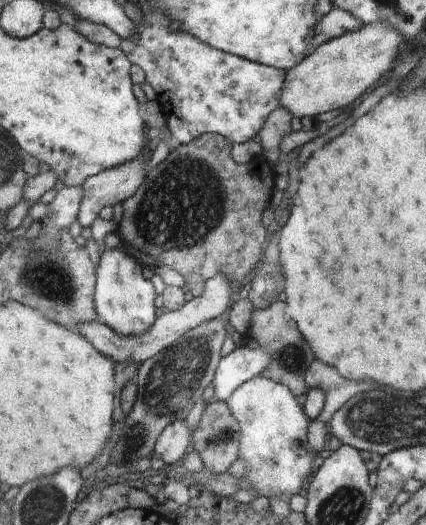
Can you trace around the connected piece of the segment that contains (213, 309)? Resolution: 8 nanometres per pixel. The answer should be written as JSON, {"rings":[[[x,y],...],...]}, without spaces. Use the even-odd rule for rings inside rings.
{"rings":[[[220,273],[214,275],[206,281],[203,293],[198,297],[194,296],[193,300],[184,303],[178,310],[160,313],[159,320],[151,326],[150,330],[136,336],[126,336],[113,331],[108,325],[102,322],[83,323],[79,326],[77,332],[88,339],[97,349],[108,358],[116,359],[116,362],[134,362],[142,364],[147,358],[155,357],[156,354],[174,345],[183,334],[190,332],[203,322],[218,319],[222,316],[230,304],[230,293],[233,289],[232,284],[225,276]]]}

